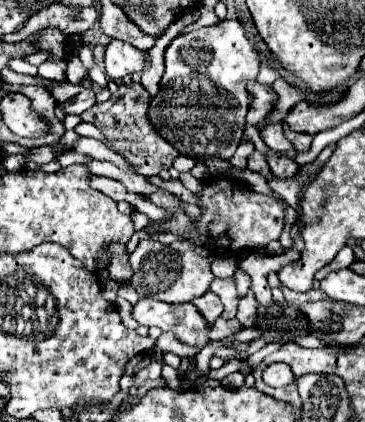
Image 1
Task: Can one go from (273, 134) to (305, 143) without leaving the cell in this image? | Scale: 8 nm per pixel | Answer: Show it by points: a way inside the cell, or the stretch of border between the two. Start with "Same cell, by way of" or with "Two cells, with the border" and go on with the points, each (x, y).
Two cells, with the border (282, 123), (285, 136), (287, 137), (287, 140), (289, 140), (289, 142), (291, 142), (291, 144), (293, 145), (294, 151)

